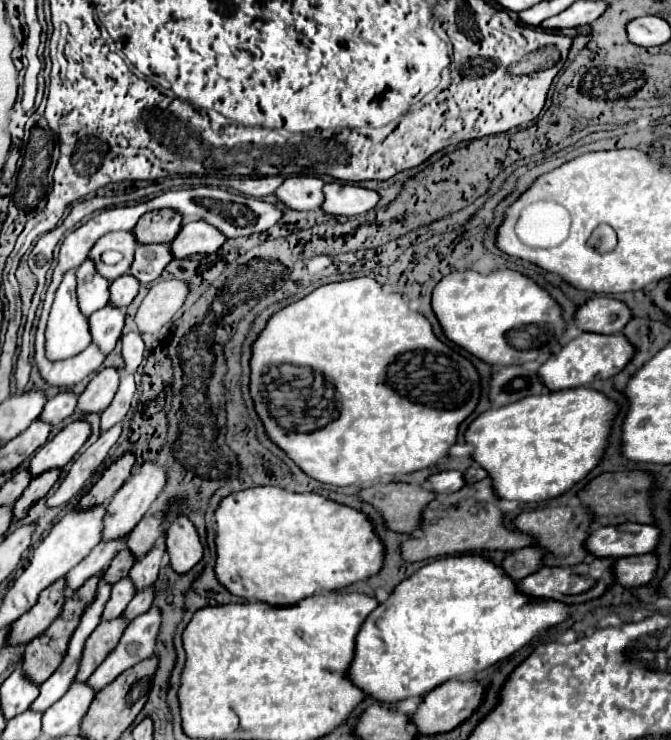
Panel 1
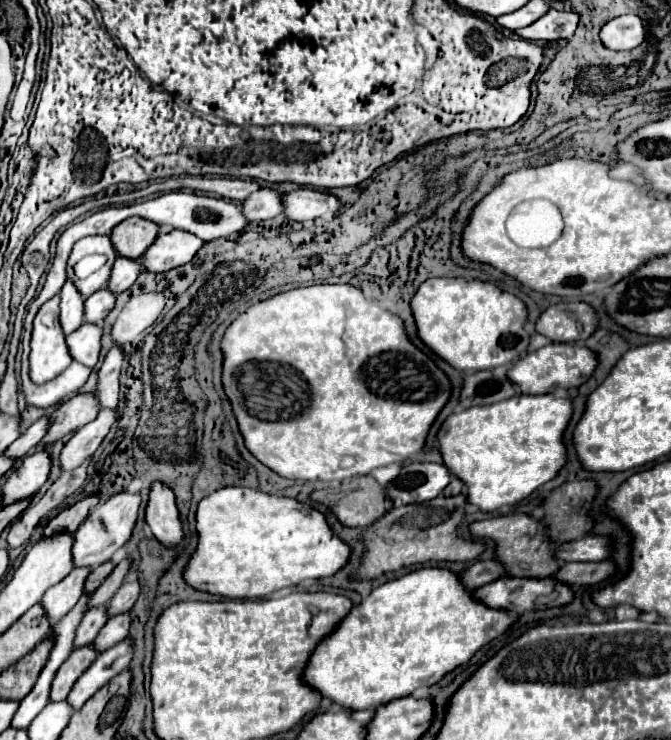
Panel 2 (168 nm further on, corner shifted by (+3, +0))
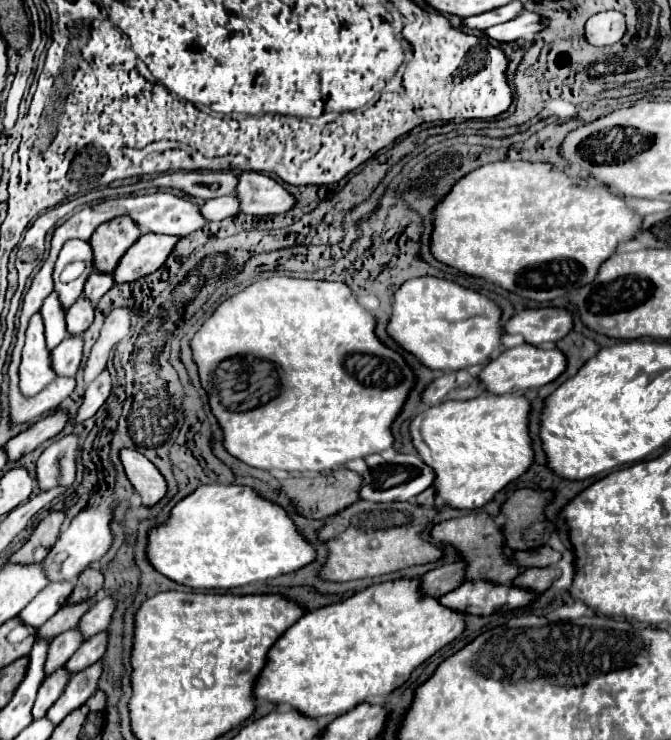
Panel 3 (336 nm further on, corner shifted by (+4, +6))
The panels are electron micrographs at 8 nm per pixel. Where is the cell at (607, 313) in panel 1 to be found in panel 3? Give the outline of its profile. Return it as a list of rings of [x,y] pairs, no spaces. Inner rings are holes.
[[[539,307],[519,311],[507,325],[507,333],[519,333],[531,345],[557,343],[561,337],[571,333],[573,313],[561,307]]]

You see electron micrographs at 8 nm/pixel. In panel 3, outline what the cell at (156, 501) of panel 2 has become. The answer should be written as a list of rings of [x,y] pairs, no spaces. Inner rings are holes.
[[[123,449],[121,463],[131,485],[135,487],[135,491],[139,491],[143,507],[153,507],[165,497],[167,481],[145,455],[133,449]]]

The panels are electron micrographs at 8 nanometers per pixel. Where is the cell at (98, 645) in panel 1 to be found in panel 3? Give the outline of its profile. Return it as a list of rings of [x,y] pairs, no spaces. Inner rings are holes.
[[[61,665],[55,673],[51,673],[49,677],[45,677],[43,685],[39,687],[39,693],[37,693],[37,701],[35,701],[35,707],[33,707],[33,717],[43,717],[49,707],[59,699],[59,695],[63,693],[65,685],[69,683],[71,679],[71,673],[67,673],[65,665]]]

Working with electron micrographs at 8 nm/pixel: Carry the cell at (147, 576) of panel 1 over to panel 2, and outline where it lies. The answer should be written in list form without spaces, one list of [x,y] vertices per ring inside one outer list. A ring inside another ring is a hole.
[[[132,581],[128,585],[122,585],[116,591],[116,595],[108,601],[108,607],[110,607],[110,615],[108,617],[114,617],[114,615],[120,615],[120,613],[130,611],[132,605],[136,603],[136,599],[138,599],[138,593],[140,593],[138,581]]]

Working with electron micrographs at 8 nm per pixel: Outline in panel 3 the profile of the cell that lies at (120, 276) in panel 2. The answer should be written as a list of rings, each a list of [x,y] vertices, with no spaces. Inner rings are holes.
[[[93,269],[93,277],[89,277],[89,281],[85,283],[83,297],[87,297],[93,303],[97,303],[113,285],[115,285],[113,273],[101,273],[101,271],[95,271]]]

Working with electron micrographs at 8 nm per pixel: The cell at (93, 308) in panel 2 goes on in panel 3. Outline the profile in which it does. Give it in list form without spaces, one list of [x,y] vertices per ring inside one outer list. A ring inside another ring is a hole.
[[[87,297],[77,299],[67,309],[67,331],[71,335],[83,335],[83,331],[87,331],[87,327],[93,323],[93,313],[95,307]]]

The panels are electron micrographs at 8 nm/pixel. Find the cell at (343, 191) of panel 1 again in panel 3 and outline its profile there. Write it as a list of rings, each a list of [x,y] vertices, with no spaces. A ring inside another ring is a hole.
[[[255,171],[241,173],[237,197],[241,197],[241,211],[249,215],[287,213],[297,205],[297,197],[285,191],[283,185],[269,175]]]

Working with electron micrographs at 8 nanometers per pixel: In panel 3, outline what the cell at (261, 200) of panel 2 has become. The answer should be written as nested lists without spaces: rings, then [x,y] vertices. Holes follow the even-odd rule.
[[[237,195],[209,199],[201,207],[201,213],[205,213],[205,217],[209,217],[209,221],[223,221],[227,217],[235,217],[241,213],[241,201]]]

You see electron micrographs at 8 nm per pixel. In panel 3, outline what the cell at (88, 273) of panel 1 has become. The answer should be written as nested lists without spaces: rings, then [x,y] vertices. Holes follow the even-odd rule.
[[[53,291],[43,307],[41,307],[41,315],[45,321],[45,337],[47,337],[47,345],[49,349],[53,349],[55,345],[59,345],[69,333],[67,333],[67,325],[65,325],[65,307],[59,301],[59,295]]]

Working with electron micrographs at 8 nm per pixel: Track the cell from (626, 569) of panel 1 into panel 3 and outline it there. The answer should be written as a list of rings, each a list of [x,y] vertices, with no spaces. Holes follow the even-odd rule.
[[[531,567],[525,569],[525,573],[521,573],[521,577],[517,581],[513,581],[513,585],[521,585],[525,589],[533,589],[535,593],[543,593],[545,589],[549,589],[553,585],[553,581],[559,577],[559,569],[553,567]]]

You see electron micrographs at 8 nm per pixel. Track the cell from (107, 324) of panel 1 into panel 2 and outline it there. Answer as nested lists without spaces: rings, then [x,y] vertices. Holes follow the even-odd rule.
[[[92,323],[80,325],[74,333],[66,337],[66,345],[70,347],[72,359],[92,369],[98,361],[100,337],[102,337],[102,329],[98,325],[92,325]]]

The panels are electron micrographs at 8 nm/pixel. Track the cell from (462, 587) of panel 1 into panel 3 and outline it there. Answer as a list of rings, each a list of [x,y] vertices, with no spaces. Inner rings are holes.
[[[403,577],[371,585],[345,601],[305,613],[303,621],[297,621],[293,629],[287,629],[269,653],[269,661],[257,683],[257,697],[271,703],[289,703],[307,717],[347,713],[363,703],[367,695],[389,695],[393,689],[401,687],[423,661],[465,631],[465,617],[465,613],[445,607],[439,599],[425,595],[419,579]]]

